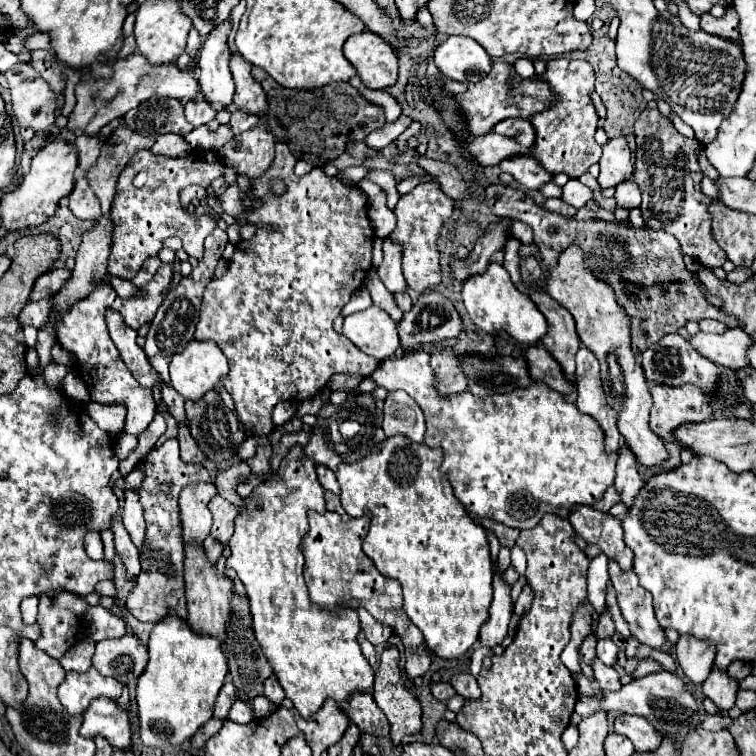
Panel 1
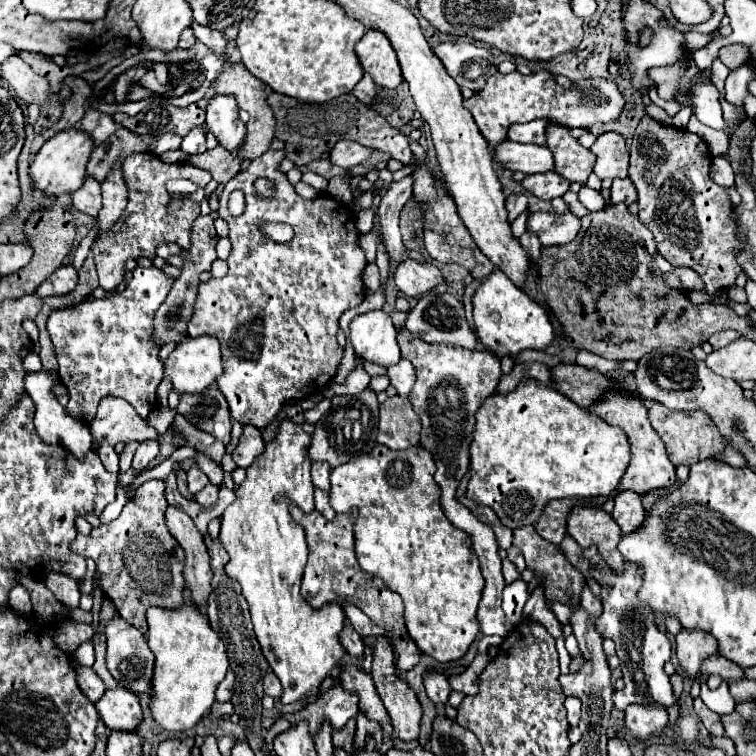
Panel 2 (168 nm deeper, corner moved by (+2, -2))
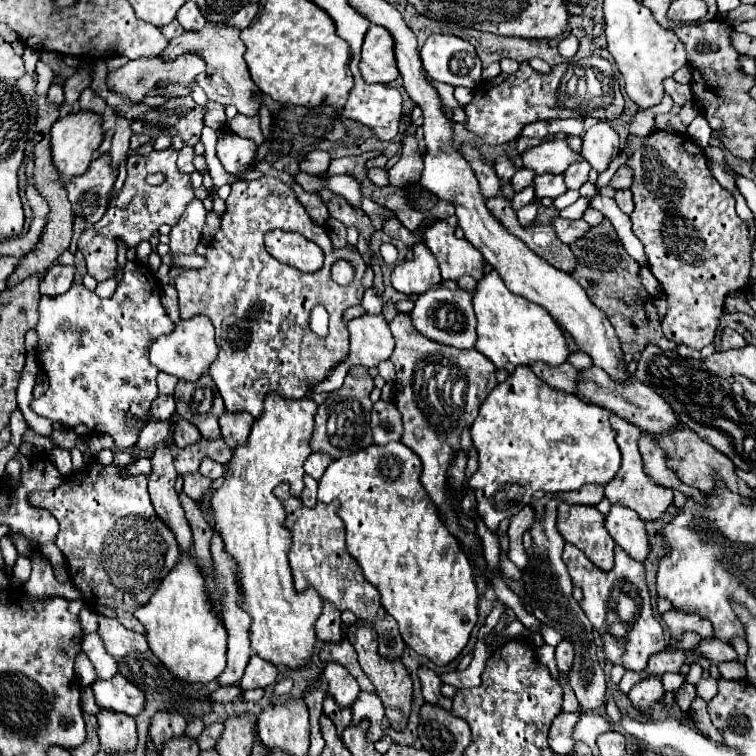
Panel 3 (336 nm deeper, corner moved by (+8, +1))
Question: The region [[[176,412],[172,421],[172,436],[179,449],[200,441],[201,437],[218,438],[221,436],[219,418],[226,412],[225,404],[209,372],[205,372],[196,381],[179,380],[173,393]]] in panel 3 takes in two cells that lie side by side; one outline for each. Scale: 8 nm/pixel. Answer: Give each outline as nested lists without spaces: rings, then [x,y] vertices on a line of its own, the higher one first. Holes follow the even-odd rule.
[[[208,371],[196,381],[179,380],[173,395],[176,412],[195,425],[202,437],[214,439],[221,436],[219,418],[226,409]]]
[[[174,412],[172,436],[175,445],[177,445],[179,449],[182,449],[183,447],[186,447],[186,445],[200,441],[202,434],[200,434],[200,430],[197,429],[195,425],[192,425],[190,421],[185,421],[179,413]]]

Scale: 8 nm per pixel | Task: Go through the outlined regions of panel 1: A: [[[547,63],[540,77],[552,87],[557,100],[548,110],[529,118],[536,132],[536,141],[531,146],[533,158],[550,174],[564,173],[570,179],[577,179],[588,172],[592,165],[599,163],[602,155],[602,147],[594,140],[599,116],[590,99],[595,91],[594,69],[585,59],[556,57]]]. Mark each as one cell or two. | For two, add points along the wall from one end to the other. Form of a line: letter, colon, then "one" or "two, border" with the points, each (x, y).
A: one

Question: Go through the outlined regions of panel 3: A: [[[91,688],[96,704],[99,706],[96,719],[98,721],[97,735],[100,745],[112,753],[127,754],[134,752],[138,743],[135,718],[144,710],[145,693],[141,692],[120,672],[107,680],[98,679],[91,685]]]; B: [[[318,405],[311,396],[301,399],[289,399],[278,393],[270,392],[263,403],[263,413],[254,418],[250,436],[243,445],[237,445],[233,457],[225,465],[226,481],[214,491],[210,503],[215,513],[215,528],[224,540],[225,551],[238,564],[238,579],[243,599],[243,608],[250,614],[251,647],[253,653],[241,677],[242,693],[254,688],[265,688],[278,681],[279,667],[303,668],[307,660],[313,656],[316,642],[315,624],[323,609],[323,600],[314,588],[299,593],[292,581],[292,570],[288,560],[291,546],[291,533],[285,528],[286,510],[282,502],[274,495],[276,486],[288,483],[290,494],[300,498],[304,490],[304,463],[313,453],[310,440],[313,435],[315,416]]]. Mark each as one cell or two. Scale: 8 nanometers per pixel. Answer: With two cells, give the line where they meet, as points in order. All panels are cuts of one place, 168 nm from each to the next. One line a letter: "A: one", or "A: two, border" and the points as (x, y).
A: two, border (99, 708), (109, 708), (112, 711), (124, 712), (134, 718)
B: two, border (253, 653), (258, 654), (278, 667)

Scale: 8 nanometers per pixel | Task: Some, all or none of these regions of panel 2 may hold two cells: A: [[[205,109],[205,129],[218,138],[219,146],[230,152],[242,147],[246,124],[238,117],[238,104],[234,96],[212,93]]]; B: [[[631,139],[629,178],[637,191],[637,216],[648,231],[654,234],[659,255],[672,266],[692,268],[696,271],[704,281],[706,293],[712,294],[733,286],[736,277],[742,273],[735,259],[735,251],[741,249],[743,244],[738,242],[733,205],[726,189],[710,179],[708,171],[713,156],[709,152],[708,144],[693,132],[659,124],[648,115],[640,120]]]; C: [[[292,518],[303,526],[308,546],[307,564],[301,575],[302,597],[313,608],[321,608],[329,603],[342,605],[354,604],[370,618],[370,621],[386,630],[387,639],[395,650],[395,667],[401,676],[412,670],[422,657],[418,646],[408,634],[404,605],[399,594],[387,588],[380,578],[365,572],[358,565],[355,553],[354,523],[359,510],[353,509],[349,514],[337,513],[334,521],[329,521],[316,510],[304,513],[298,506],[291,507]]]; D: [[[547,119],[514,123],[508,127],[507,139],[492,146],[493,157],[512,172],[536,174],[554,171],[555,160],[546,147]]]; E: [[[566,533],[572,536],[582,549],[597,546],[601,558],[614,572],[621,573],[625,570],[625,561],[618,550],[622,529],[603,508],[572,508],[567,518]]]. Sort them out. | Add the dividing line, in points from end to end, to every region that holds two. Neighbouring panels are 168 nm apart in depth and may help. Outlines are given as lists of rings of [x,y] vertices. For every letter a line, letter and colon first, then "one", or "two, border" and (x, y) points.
A: one
B: one
C: one
D: two, border (507, 139), (521, 143), (545, 145)
E: one

